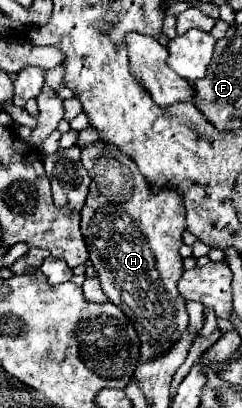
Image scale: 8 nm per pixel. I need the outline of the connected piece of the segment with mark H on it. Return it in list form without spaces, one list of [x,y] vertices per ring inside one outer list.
[[[91,144],[91,146],[83,148],[83,150],[81,150],[81,162],[83,162],[83,166],[85,166],[85,170],[87,170],[89,178],[91,178],[89,194],[87,194],[85,206],[83,206],[83,210],[81,210],[81,234],[83,234],[83,240],[85,240],[87,250],[89,250],[89,260],[91,260],[95,272],[97,272],[97,276],[99,276],[99,280],[101,280],[101,288],[103,288],[103,292],[107,294],[109,302],[113,302],[115,306],[119,306],[119,308],[123,310],[123,314],[129,318],[129,322],[133,324],[133,328],[137,330],[139,340],[141,340],[141,362],[147,362],[149,358],[167,352],[167,350],[181,338],[181,334],[183,334],[185,328],[187,328],[185,298],[183,298],[183,296],[179,294],[179,290],[177,290],[177,282],[179,282],[179,278],[183,276],[183,258],[179,256],[179,246],[183,244],[181,234],[183,234],[183,230],[185,230],[183,198],[181,198],[177,192],[173,192],[173,190],[161,190],[161,192],[157,192],[157,194],[151,194],[151,192],[149,192],[149,184],[147,184],[147,180],[143,178],[143,174],[139,172],[139,168],[135,166],[135,162],[133,162],[129,156],[123,156],[123,152],[119,152],[117,148],[111,148],[111,144],[109,144],[109,146],[105,146],[105,144]]]

